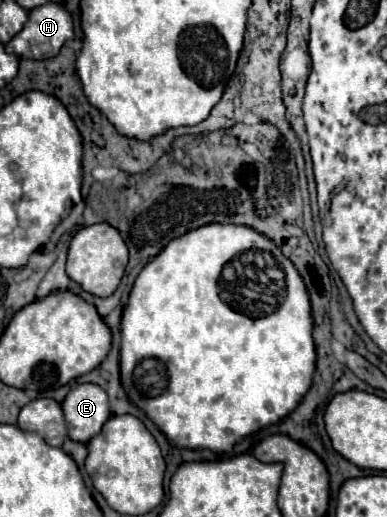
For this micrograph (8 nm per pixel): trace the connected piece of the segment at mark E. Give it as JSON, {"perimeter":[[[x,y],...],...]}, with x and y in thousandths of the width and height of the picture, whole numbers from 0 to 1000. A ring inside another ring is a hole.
{"perimeter":[[[207,741],[186,749],[160,776],[176,845],[207,857],[233,853],[284,807],[279,764],[243,741]]]}

